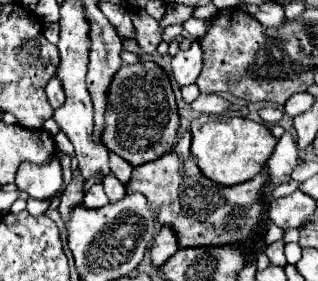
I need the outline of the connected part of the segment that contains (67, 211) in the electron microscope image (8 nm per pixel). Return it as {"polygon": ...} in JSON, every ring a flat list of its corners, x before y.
{"polygon":[[74,169,74,177,66,185,66,189,64,189,62,197,60,197,62,203,60,203,60,209,58,211,60,211,62,219,64,219,64,223,70,221,74,207,82,203,82,199,84,199,84,183,86,181,84,181,84,177,80,177,80,169]]}

